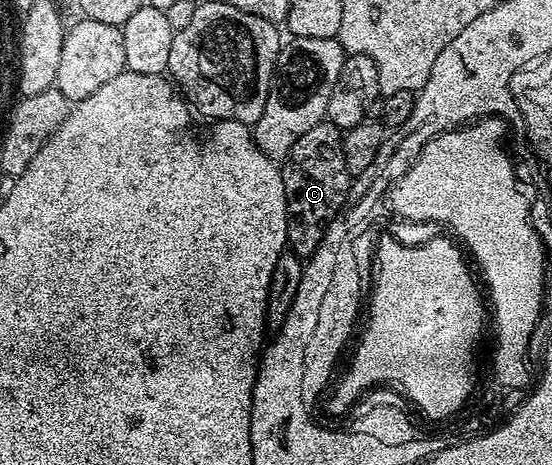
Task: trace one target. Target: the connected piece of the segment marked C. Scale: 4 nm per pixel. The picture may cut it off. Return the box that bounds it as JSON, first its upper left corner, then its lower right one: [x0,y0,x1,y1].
[281,121,352,259]

